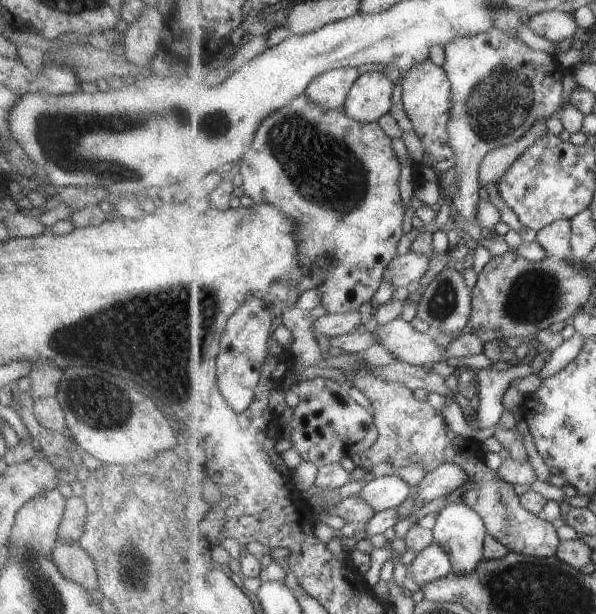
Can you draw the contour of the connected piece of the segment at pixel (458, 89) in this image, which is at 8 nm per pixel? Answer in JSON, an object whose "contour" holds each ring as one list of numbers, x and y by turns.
{"contour":[[496,27,489,29,484,33,479,33,470,37,466,36,456,38,454,41,447,43,445,45,445,62,443,63,442,67,446,70,448,79,452,84,450,106,451,118,448,120,447,128,450,134,449,144,452,146,452,149,454,150,456,156,454,169,456,170,456,177,458,177,460,181,457,190,453,194,452,203,462,217,464,217,467,221,474,221,477,223,477,207,481,202,480,195,478,195,478,191,480,191,481,187,481,183,479,181,479,169,481,167,483,159,493,149,500,149,500,147,502,146,507,146,516,143,516,141,518,140,522,140,523,137,526,136,527,133,530,132,536,124,538,124,542,120,546,120,550,116,558,114,561,111,561,109,565,105,565,97,563,94,563,79,564,77,569,76,569,69,560,65,556,56,550,55,546,52,536,51,534,48,526,45,526,42,523,42,519,38,515,38,504,30]]}

